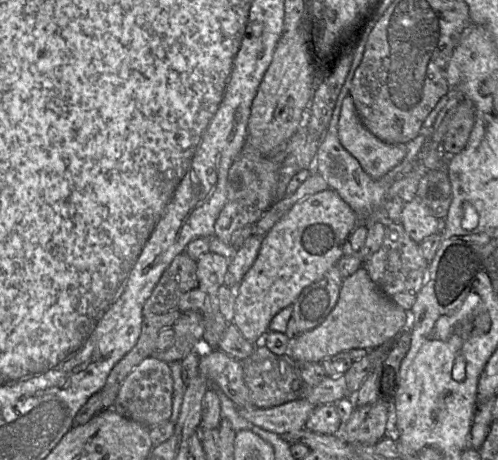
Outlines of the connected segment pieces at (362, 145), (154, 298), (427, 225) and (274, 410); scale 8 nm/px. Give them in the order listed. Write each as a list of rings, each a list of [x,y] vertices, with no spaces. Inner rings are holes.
[[[350,95],[346,96],[342,103],[338,135],[343,147],[374,179],[383,177],[406,155],[405,144],[386,143],[364,126]]]
[[[184,251],[165,269],[143,306],[143,316],[176,309],[182,294],[198,287],[197,261]]]
[[[414,196],[404,204],[399,222],[412,240],[420,244],[423,239],[442,230],[442,222],[436,218],[418,197]]]
[[[297,399],[267,408],[239,408],[239,414],[264,430],[283,435],[305,428],[315,406],[306,399]]]

